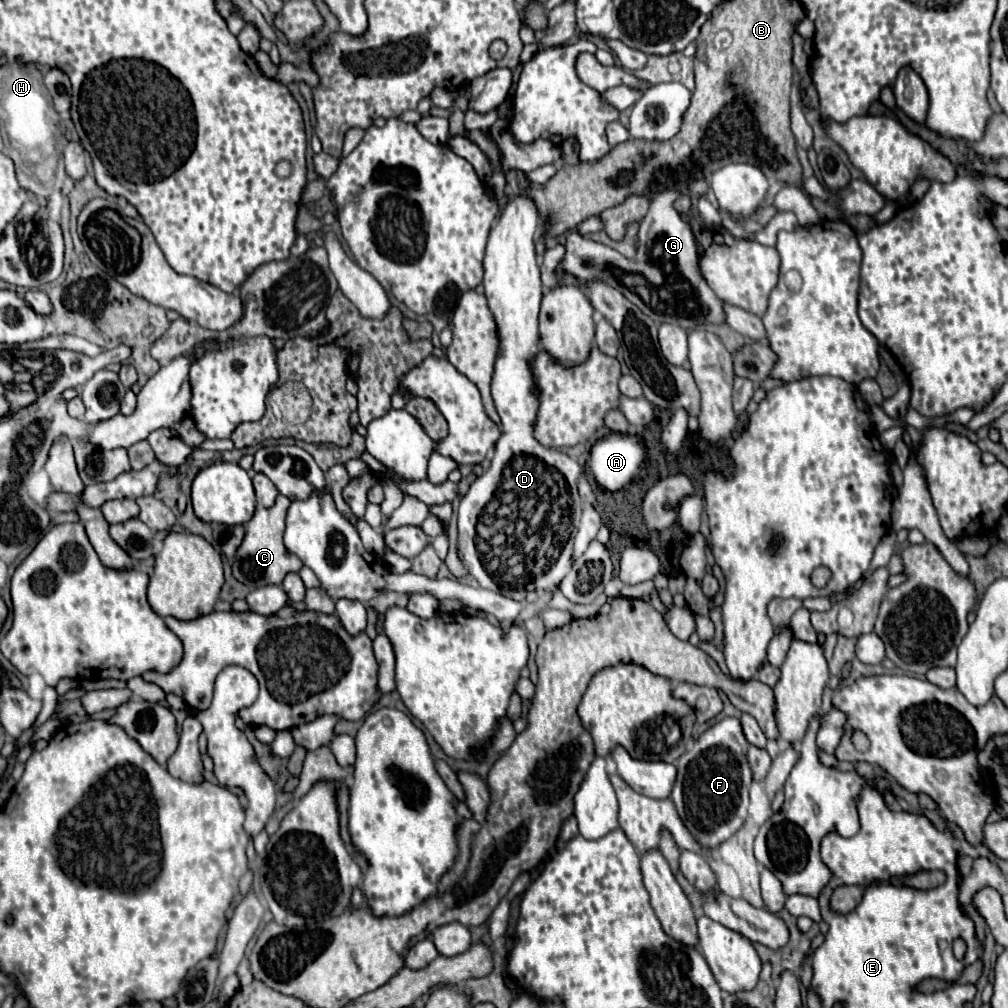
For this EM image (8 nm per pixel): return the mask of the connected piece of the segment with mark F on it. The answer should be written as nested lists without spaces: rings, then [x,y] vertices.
[[[720,720],[700,734],[694,746],[684,752],[676,764],[678,776],[670,798],[684,826],[706,850],[714,850],[728,840],[746,820],[748,790],[752,784],[752,770],[746,752],[748,742],[742,734],[740,720]]]

